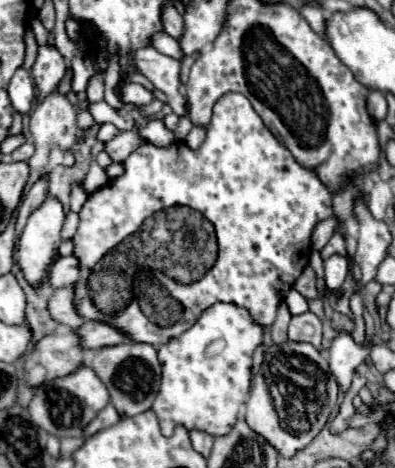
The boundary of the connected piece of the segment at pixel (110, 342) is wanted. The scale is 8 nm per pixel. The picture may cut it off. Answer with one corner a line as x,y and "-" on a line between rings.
84,322
74,332
78,332
78,338
82,340
82,348
86,348
86,350
114,346
120,342
130,342
122,332
118,332
116,328
102,324
102,322

